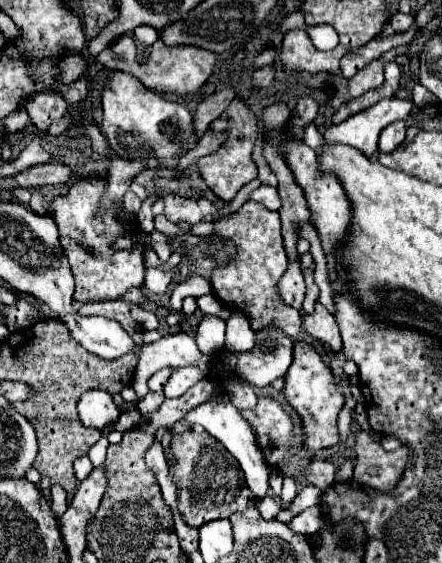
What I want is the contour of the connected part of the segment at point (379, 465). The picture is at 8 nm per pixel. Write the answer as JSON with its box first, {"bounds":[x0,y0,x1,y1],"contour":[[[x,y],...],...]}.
{"bounds":[354,431,410,493],"contour":[[[360,431],[356,437],[354,481],[382,493],[390,493],[402,479],[408,461],[410,449],[406,445],[388,453],[374,443],[368,433]]]}

